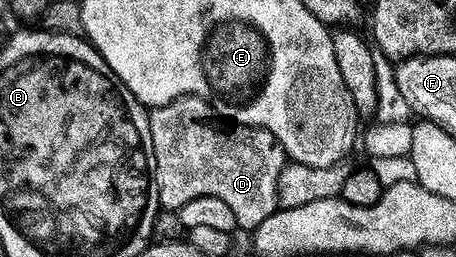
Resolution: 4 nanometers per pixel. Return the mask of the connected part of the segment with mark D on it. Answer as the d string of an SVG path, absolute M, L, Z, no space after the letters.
M185 95L182 99L152 108L149 111L149 124L162 208L179 209L187 205L187 201L195 201L195 197L219 197L219 201L224 201L231 213L235 213L235 221L241 229L258 227L267 221L267 217L271 217L273 211L278 210L277 190L287 156L283 145L279 145L277 138L266 127L226 125L215 118L215 112L206 99L194 95Z

